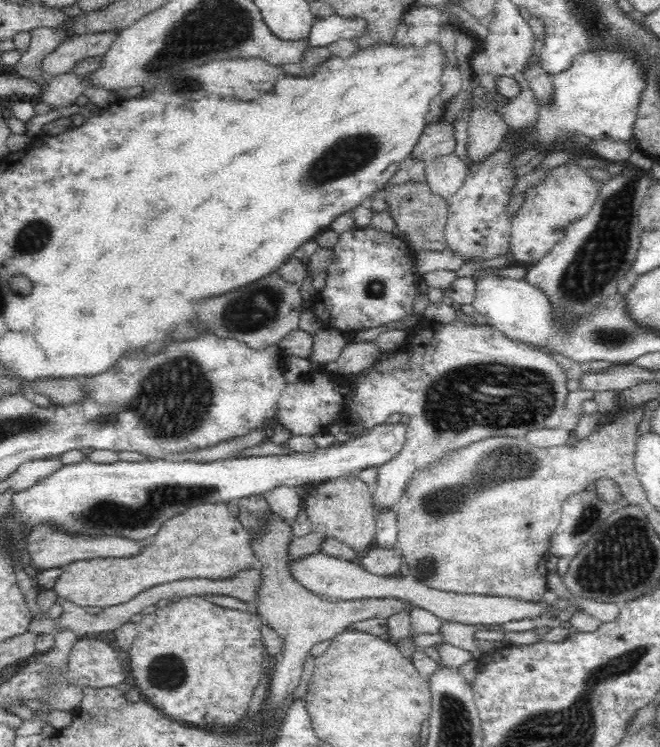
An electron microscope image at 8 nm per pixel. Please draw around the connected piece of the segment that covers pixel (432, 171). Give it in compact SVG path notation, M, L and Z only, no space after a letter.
M456 154L425 161L425 176L432 193L450 199L464 182L467 165Z

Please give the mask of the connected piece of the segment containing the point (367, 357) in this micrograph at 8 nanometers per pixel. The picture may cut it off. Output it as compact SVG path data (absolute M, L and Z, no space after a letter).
M353 338L346 343L340 356L332 362L325 363L329 372L336 372L349 376L360 368L368 368L381 354L378 345L372 341L354 341Z

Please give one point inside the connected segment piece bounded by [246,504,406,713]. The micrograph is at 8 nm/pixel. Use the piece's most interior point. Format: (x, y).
(300, 619)

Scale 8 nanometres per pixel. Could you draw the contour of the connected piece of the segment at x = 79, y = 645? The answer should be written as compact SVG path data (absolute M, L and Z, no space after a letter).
M97 639L78 640L70 652L68 669L82 688L86 685L114 687L126 679L117 652Z

